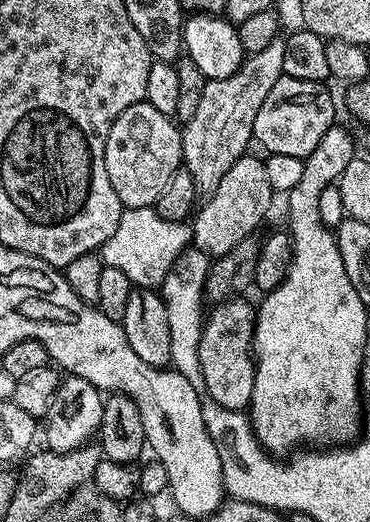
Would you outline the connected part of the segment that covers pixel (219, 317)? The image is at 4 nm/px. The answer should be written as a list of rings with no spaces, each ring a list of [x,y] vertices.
[[[231,300],[217,303],[214,311],[205,315],[202,323],[202,335],[198,345],[200,356],[200,372],[202,373],[202,386],[208,395],[209,401],[220,404],[229,410],[245,411],[252,400],[252,388],[254,387],[254,319],[256,310],[253,305],[242,302],[246,300]]]

